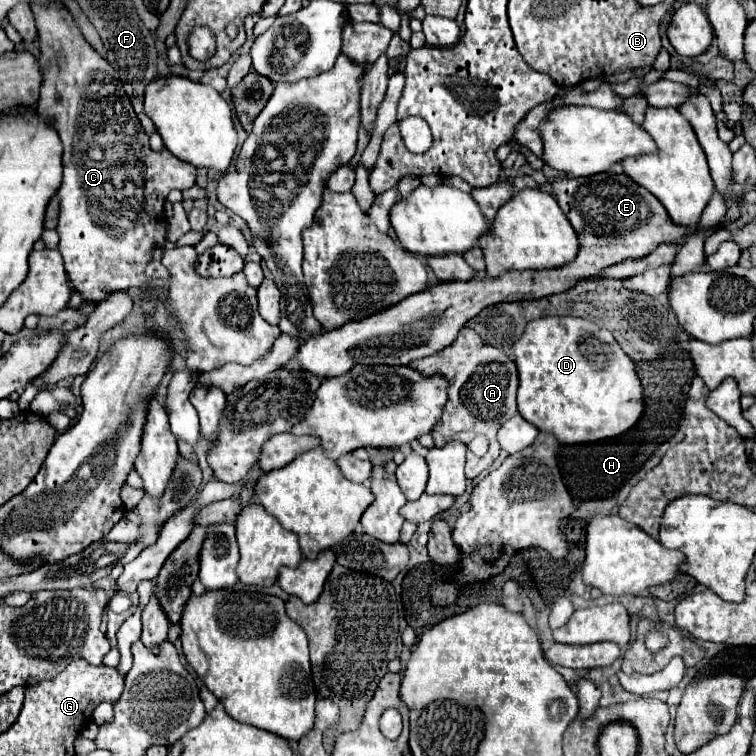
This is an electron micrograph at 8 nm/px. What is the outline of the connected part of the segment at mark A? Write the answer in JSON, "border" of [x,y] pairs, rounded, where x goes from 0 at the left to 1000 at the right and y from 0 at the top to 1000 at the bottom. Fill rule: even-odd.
{"border":[[[620,433],[610,438],[604,451],[589,464],[581,464],[578,470],[552,475],[541,480],[544,488],[554,491],[557,496],[567,499],[573,491],[594,504],[591,512],[591,533],[586,538],[586,549],[573,565],[570,575],[575,589],[586,589],[591,583],[610,583],[615,589],[623,586],[628,575],[642,575],[647,581],[647,597],[642,604],[628,604],[623,597],[618,597],[618,623],[615,628],[620,634],[631,634],[642,620],[649,618],[649,612],[660,604],[663,591],[657,583],[657,567],[663,565],[668,552],[679,552],[684,546],[681,533],[681,517],[684,517],[684,485],[676,472],[671,472],[668,464],[639,454],[639,448]]]}

